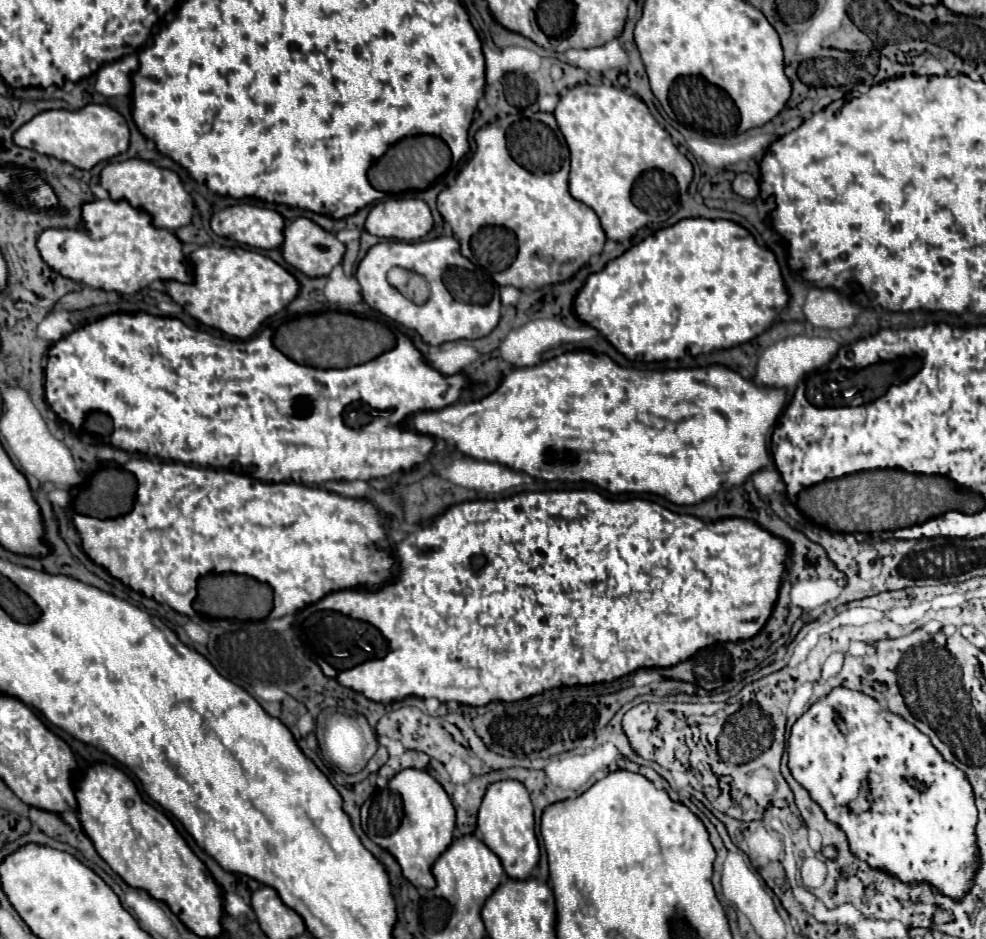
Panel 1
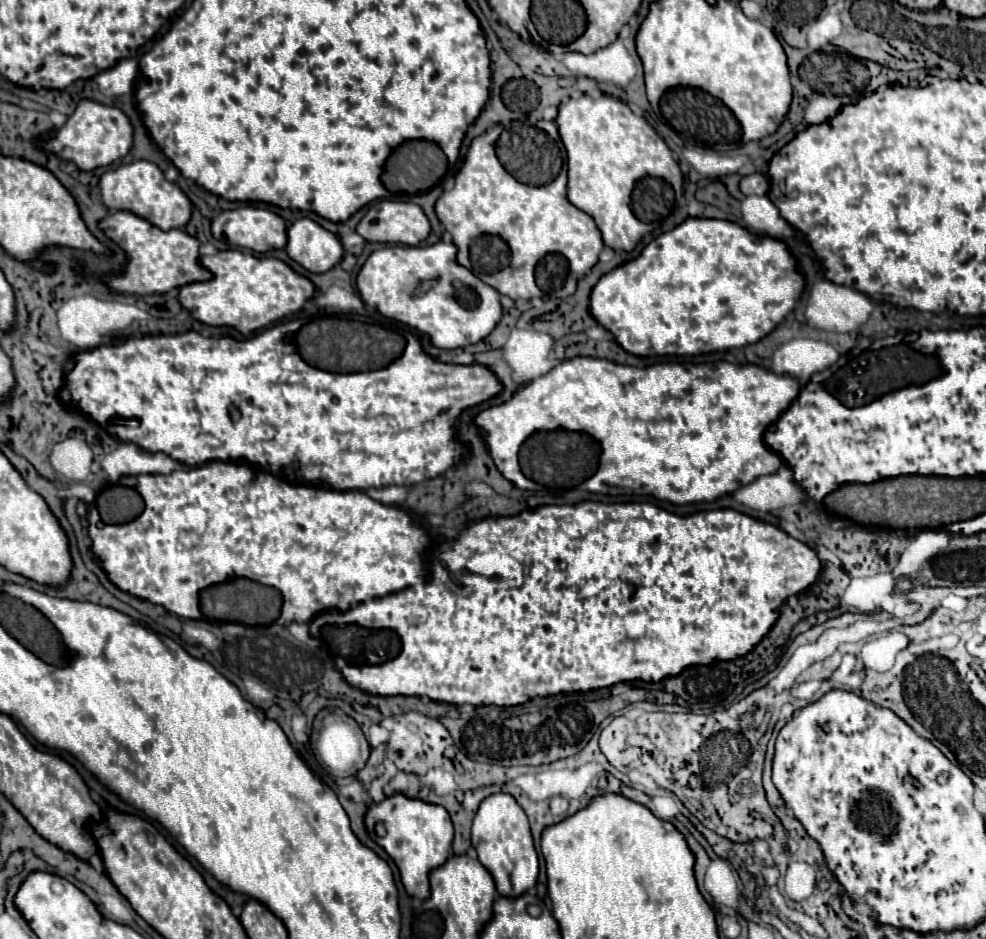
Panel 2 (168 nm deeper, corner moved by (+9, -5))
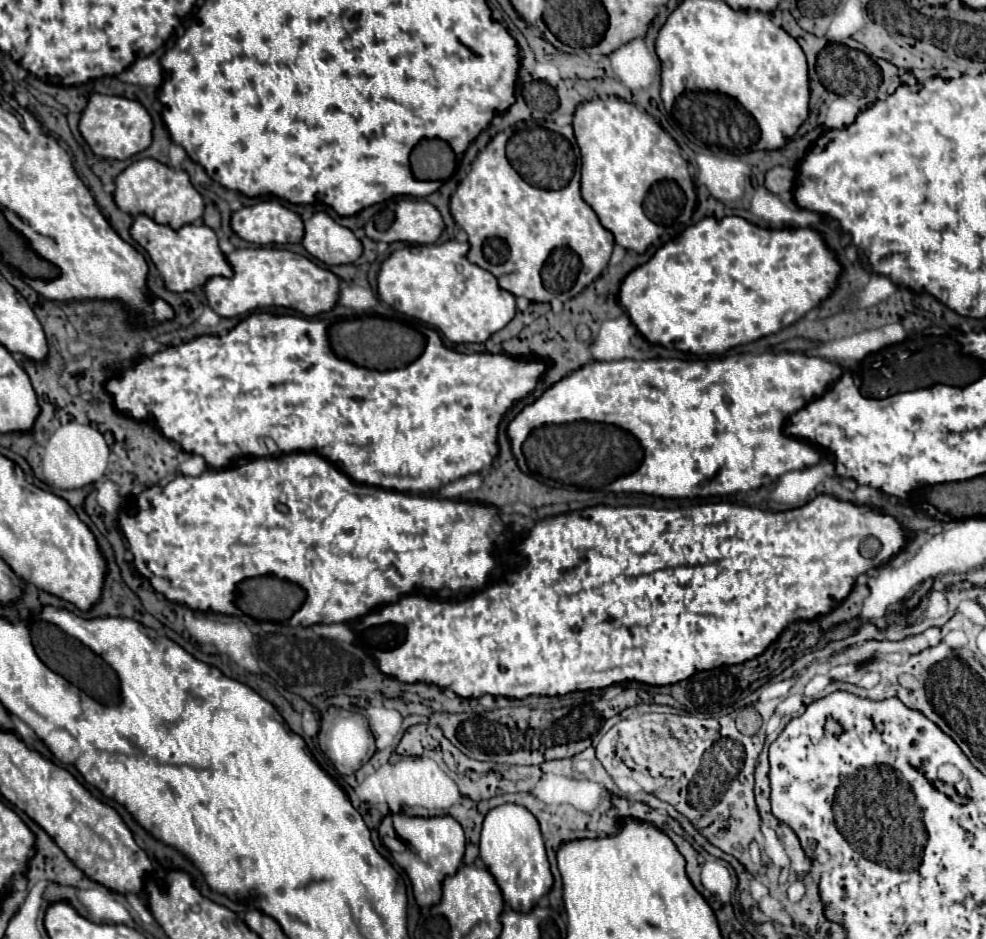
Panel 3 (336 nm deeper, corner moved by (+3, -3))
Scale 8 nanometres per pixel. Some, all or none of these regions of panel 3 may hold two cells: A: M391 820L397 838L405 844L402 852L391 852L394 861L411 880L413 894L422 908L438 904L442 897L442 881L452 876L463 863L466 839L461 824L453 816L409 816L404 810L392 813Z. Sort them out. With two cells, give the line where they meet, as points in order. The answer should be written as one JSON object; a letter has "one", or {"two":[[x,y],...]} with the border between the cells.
{"A":"one"}

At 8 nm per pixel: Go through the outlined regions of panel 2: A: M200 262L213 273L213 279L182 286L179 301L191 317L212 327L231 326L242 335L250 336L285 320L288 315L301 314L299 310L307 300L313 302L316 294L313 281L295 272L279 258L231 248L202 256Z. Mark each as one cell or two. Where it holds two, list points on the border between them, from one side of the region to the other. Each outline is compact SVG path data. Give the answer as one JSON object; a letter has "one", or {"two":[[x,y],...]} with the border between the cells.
{"A":"one"}

